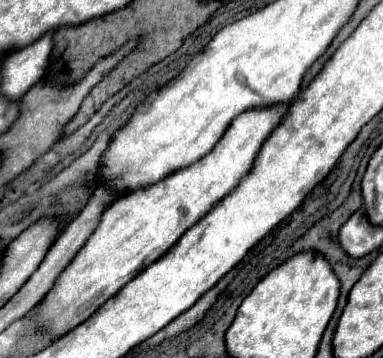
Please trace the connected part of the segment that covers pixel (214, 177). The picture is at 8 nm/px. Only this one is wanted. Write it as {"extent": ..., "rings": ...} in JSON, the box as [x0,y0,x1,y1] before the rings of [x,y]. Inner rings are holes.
{"extent":[36,102,290,338],"rings":[[[284,102],[274,104],[272,108],[254,108],[240,114],[204,158],[148,188],[116,200],[116,204],[104,212],[96,232],[92,232],[84,248],[80,248],[68,268],[56,278],[54,288],[50,288],[38,302],[36,324],[40,324],[40,334],[56,338],[64,336],[90,318],[124,284],[164,256],[190,226],[206,216],[206,212],[230,194],[240,178],[248,174],[262,142],[282,122],[288,106],[290,102]]]}

